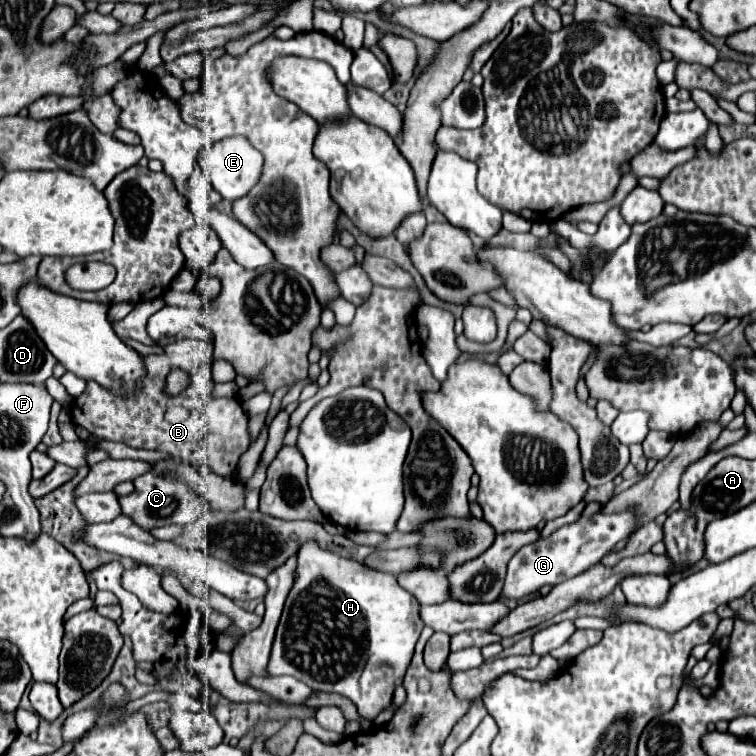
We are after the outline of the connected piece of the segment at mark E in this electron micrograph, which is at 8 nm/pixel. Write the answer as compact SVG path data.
M229 136L223 138L219 142L215 142L209 150L209 168L211 168L211 182L213 188L229 202L245 196L253 184L257 184L257 176L261 172L261 164L263 164L263 156L249 144L249 140L245 140L245 136Z

